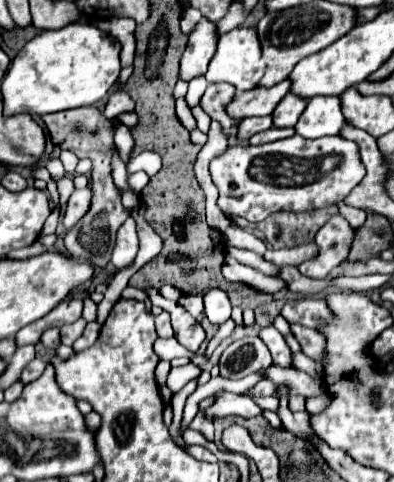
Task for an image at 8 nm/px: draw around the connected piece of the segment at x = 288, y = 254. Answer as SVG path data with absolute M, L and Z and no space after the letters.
M310 243L310 245L302 245L302 247L294 247L294 249L278 249L278 251L270 249L270 251L266 251L264 259L278 265L278 267L280 265L294 265L296 267L302 261L308 261L316 255L318 255L318 247L314 243Z

